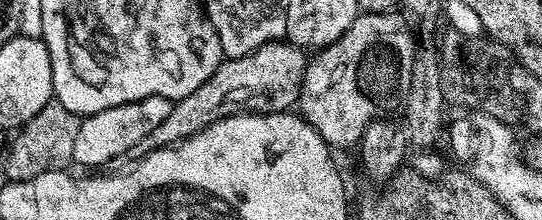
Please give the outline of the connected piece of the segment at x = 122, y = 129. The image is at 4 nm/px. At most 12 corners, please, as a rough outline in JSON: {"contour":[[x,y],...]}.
{"contour":[[146,97],[82,118],[73,162],[127,157],[169,116],[172,102]]}

